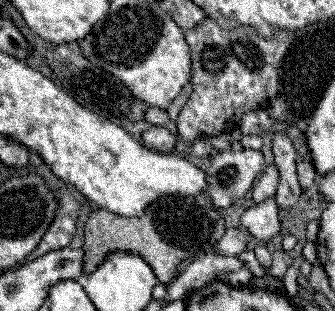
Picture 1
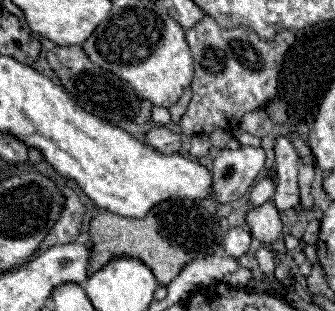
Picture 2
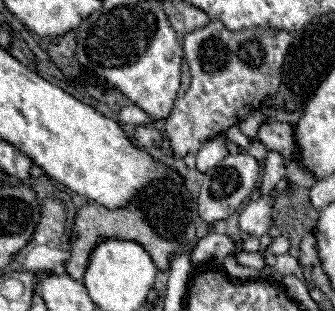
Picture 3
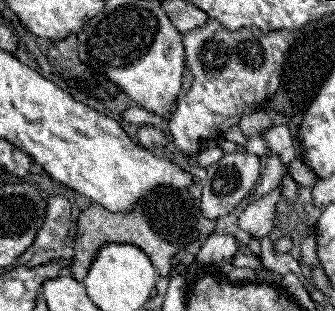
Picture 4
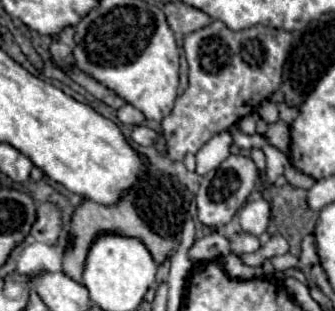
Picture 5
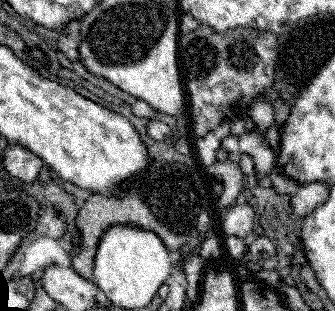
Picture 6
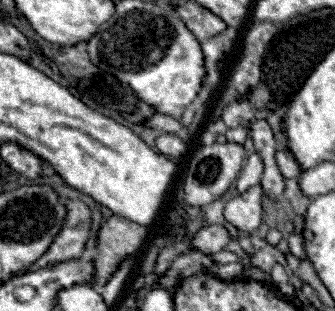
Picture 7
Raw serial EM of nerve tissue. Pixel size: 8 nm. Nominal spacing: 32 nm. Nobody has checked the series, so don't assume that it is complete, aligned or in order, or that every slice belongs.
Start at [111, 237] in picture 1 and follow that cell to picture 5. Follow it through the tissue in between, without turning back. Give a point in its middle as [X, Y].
[156, 209]

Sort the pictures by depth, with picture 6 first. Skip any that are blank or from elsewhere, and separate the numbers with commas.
6, 5, 3, 4, 7, 1, 2

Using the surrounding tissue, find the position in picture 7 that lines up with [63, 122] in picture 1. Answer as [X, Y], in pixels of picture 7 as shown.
[75, 128]

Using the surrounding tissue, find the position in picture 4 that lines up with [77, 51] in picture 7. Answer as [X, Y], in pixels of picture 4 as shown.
[68, 47]

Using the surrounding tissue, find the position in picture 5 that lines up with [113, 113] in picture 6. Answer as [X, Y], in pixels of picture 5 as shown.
[98, 117]

